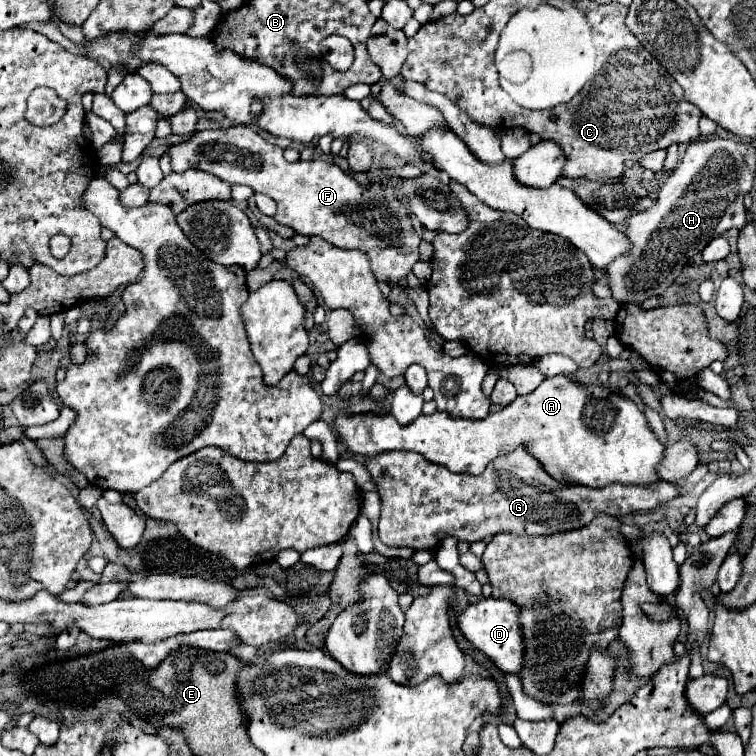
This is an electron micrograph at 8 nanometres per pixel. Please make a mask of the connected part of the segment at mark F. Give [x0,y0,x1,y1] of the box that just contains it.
[167,125,421,285]

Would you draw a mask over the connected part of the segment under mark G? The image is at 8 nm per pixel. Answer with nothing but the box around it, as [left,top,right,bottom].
[363,447,677,551]

